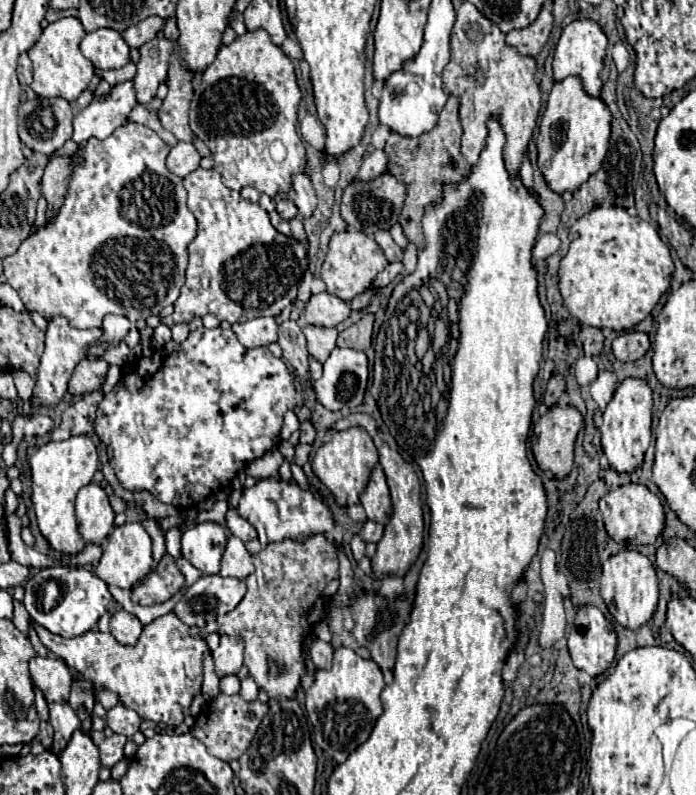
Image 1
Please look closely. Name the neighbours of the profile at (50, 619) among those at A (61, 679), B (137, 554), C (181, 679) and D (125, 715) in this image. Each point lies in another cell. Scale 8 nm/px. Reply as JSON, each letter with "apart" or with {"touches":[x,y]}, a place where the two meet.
{"A":"apart","B":{"touches":[99,577]},"C":{"touches":[59,634]},"D":"apart"}

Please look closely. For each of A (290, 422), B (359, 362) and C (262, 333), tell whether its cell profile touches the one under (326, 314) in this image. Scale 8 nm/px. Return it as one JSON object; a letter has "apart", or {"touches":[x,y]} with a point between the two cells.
{"A":"apart","B":"apart","C":"apart"}

